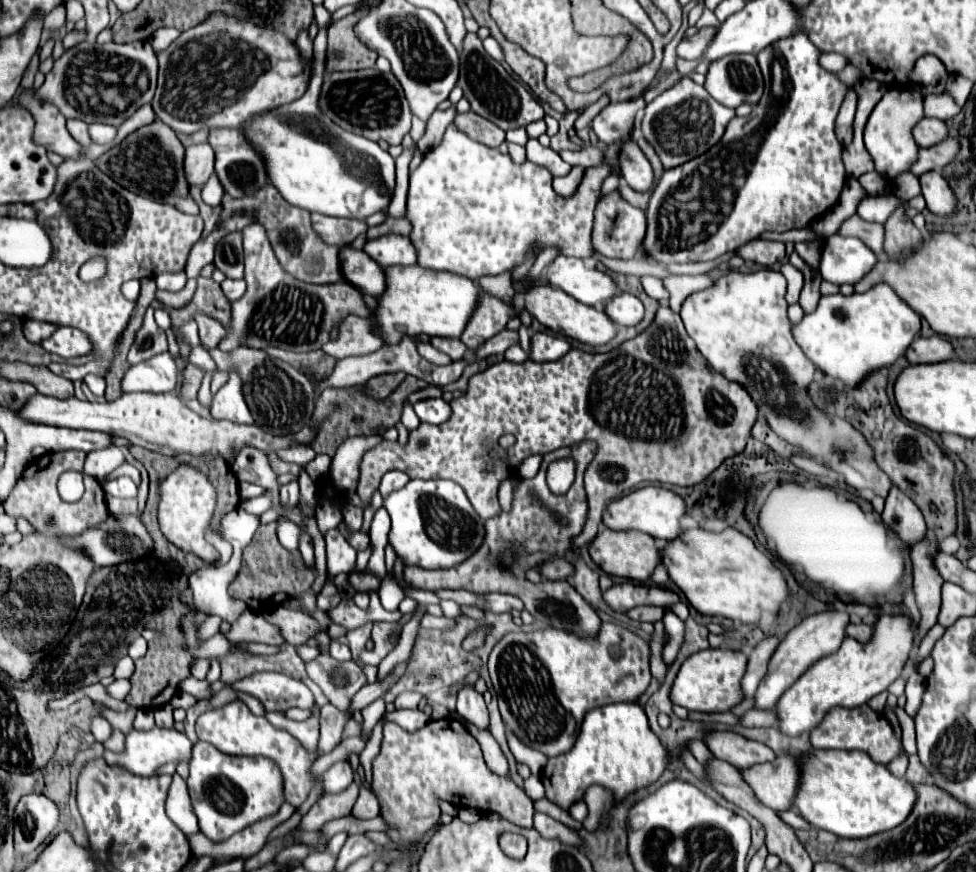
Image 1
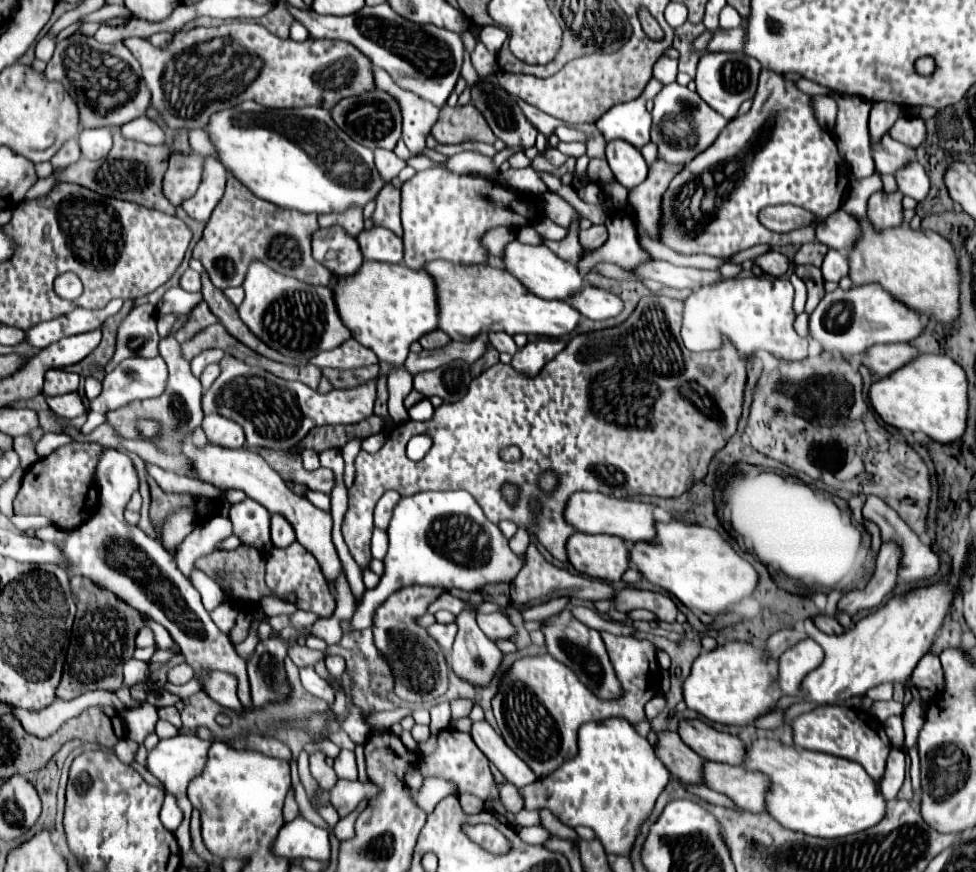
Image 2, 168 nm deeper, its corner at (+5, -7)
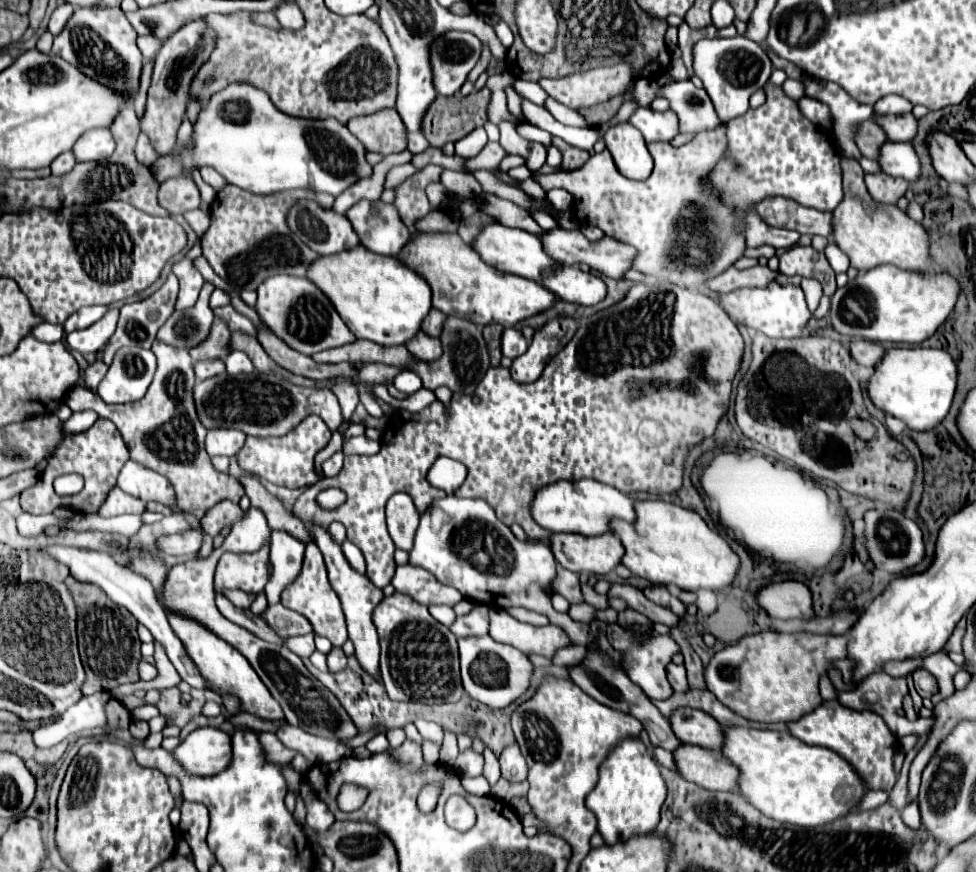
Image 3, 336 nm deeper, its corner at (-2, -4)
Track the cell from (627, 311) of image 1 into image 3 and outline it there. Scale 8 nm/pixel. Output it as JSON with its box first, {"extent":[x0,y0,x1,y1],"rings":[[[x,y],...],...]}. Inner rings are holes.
{"extent":[544,266,606,306],"rings":[[[560,266],[544,274],[544,286],[560,300],[580,306],[596,306],[606,298],[606,284],[602,278],[574,266]]]}

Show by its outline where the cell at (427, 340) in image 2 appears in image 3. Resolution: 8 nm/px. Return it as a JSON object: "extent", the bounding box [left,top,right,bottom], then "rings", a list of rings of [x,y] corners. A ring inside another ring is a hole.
{"extent":[422,308,446,338],"rings":[[[432,308],[430,314],[428,314],[428,318],[422,324],[422,332],[428,334],[428,336],[432,336],[432,338],[440,338],[442,328],[444,328],[444,320],[446,320],[446,316],[440,314],[440,310]]]}

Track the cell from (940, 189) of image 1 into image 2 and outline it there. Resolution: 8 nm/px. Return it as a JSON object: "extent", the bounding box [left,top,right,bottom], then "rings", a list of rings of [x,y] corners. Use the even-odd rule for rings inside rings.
{"extent":[895,161,929,201],"rings":[[[909,161],[909,165],[897,169],[895,181],[899,191],[907,197],[913,197],[915,201],[923,201],[929,193],[929,177],[917,161]]]}

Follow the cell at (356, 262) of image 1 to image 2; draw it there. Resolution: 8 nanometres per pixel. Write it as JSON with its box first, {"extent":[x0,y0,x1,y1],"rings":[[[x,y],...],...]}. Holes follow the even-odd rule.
{"extent":[311,227,363,275],"rings":[[[341,227],[317,229],[311,235],[311,247],[313,259],[325,265],[333,275],[353,275],[363,263],[357,239]]]}

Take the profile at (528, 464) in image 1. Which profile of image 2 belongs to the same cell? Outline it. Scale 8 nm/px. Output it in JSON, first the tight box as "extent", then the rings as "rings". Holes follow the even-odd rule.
{"extent":[511,539,617,607],"rings":[[[531,539],[531,545],[527,549],[527,565],[521,569],[519,577],[513,581],[511,585],[511,599],[517,601],[517,603],[527,603],[529,607],[535,607],[535,605],[541,605],[541,603],[547,603],[549,599],[555,599],[555,597],[563,597],[563,595],[571,595],[571,597],[577,597],[577,599],[589,599],[589,601],[601,601],[601,599],[607,599],[607,601],[613,601],[617,591],[605,583],[605,581],[599,581],[599,579],[587,579],[583,575],[575,575],[575,573],[569,573],[565,569],[557,569],[553,567],[551,563],[547,563],[543,559],[543,555],[535,549],[535,539]]]}

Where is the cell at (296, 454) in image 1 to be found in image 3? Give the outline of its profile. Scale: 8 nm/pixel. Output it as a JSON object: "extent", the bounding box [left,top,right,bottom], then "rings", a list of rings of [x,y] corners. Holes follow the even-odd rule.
{"extent":[322,452,344,476],"rings":[[[336,452],[332,458],[324,460],[322,462],[322,474],[324,476],[336,476],[340,472],[340,468],[342,468],[342,458],[344,458],[344,454]]]}

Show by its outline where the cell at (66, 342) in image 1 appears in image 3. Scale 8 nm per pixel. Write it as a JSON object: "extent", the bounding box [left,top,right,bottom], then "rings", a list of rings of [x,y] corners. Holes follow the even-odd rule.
{"extent":[66,308,118,356],"rings":[[[110,308],[98,322],[94,322],[92,326],[84,328],[84,330],[76,330],[72,334],[66,336],[66,344],[70,350],[80,352],[82,356],[98,352],[108,338],[114,334],[116,330],[116,322],[118,322],[118,310]]]}

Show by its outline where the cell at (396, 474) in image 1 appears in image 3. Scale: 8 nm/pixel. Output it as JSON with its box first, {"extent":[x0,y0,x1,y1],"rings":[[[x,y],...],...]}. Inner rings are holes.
{"extent":[386,492,420,550],"rings":[[[398,492],[388,500],[386,522],[388,522],[388,532],[390,532],[396,548],[402,548],[402,550],[412,548],[412,538],[418,528],[418,516],[420,516],[420,512],[416,510],[416,506],[408,494]]]}

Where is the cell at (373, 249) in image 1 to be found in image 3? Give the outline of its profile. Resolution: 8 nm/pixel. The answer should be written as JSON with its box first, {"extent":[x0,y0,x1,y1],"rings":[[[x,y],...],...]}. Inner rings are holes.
{"extent":[346,200,410,256],"rings":[[[364,200],[352,206],[346,216],[360,236],[362,246],[370,252],[398,256],[410,240],[410,230],[404,226],[392,204]]]}

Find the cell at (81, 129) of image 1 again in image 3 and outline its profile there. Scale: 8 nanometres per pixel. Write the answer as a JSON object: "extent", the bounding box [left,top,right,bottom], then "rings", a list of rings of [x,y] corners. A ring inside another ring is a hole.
{"extent":[50,152,76,176],"rings":[[[64,152],[64,154],[60,154],[58,158],[54,158],[54,160],[52,160],[52,164],[50,164],[50,170],[52,170],[52,174],[56,174],[56,176],[62,176],[62,174],[70,172],[70,170],[74,168],[74,164],[76,164],[76,158],[74,158],[74,154],[72,154],[72,152]]]}

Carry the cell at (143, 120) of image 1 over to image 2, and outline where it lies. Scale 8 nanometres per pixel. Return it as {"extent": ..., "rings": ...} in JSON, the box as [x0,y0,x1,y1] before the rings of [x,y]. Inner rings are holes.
{"extent":[123,117,165,145],"rings":[[[137,117],[137,119],[129,121],[129,123],[125,123],[123,133],[125,133],[125,137],[147,143],[147,145],[165,143],[165,131],[161,131],[157,127],[157,123],[147,121],[147,117]]]}

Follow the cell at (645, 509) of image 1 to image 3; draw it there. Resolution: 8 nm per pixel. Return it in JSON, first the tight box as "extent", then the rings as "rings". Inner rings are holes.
{"extent":[532,478,636,536],"rings":[[[588,478],[544,486],[540,492],[536,492],[536,500],[532,504],[532,516],[542,528],[550,532],[576,532],[584,536],[610,532],[612,520],[624,520],[630,524],[636,522],[634,502],[626,494],[618,492],[608,484],[600,484]]]}

